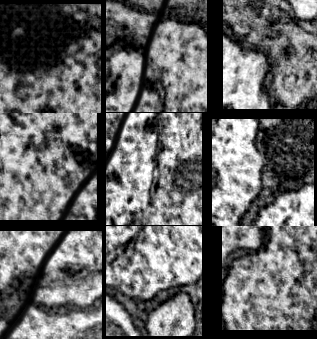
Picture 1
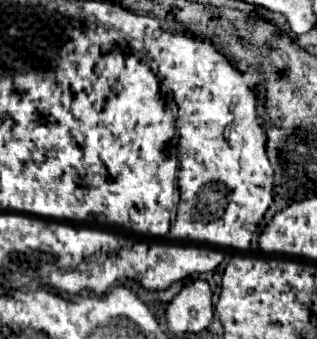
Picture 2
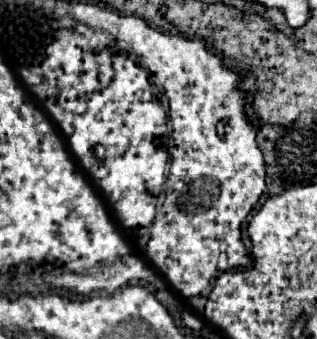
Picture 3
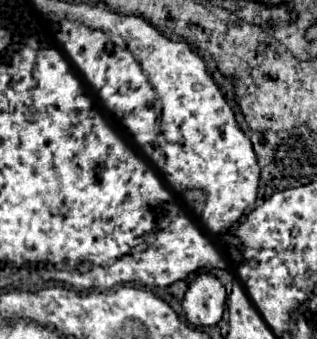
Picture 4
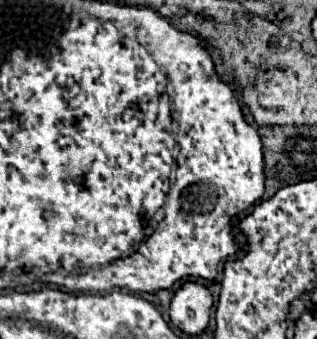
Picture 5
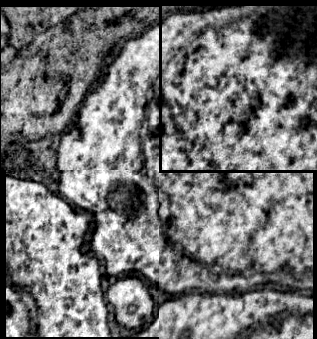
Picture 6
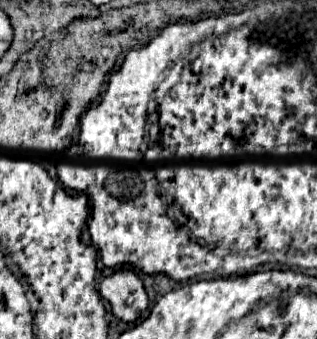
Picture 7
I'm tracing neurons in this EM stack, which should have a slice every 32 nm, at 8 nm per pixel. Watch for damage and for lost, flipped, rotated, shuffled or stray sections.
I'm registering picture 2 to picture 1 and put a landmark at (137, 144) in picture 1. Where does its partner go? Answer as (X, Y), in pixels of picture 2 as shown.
(156, 170)

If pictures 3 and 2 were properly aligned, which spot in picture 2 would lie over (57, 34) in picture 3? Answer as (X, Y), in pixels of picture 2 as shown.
(69, 34)

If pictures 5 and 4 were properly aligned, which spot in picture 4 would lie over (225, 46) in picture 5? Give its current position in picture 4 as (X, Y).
(214, 54)

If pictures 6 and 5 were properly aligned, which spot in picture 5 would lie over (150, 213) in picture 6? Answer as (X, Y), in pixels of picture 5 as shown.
(171, 216)

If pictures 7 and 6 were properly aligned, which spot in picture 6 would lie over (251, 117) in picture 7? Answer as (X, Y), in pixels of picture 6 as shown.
(254, 102)

